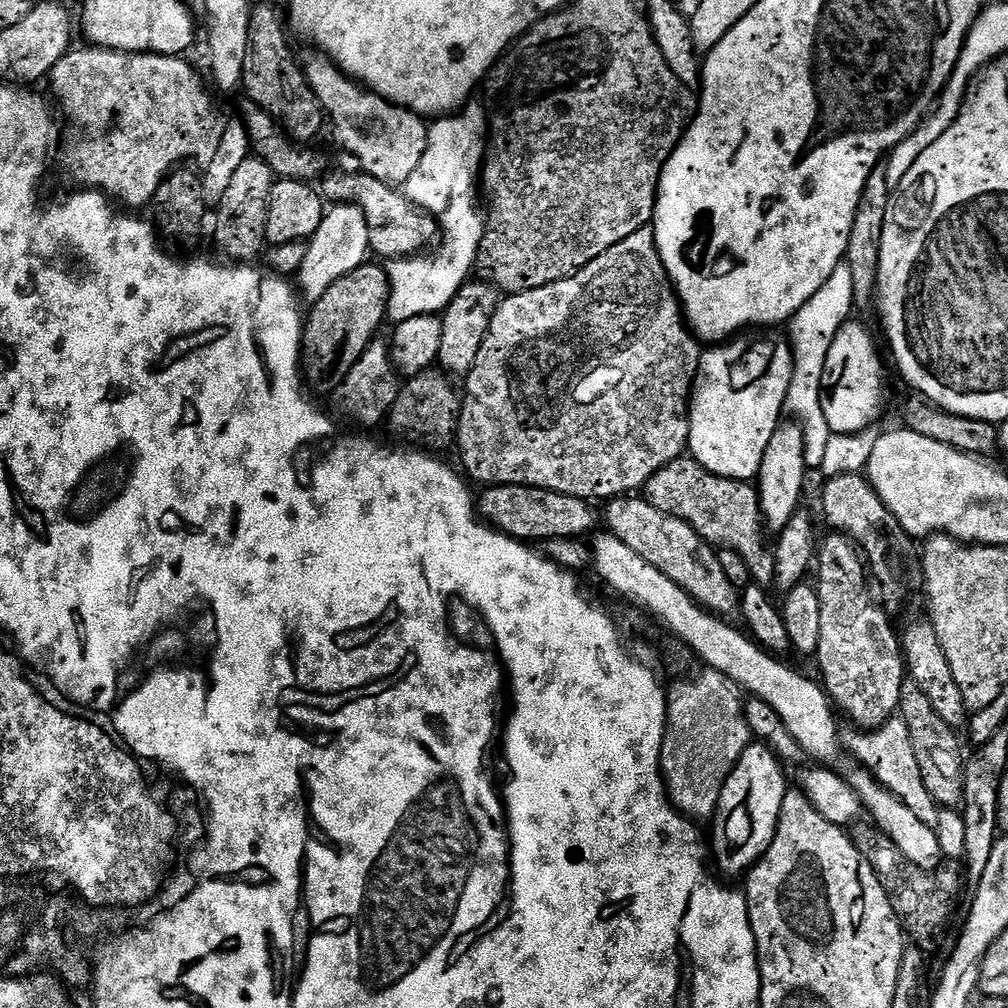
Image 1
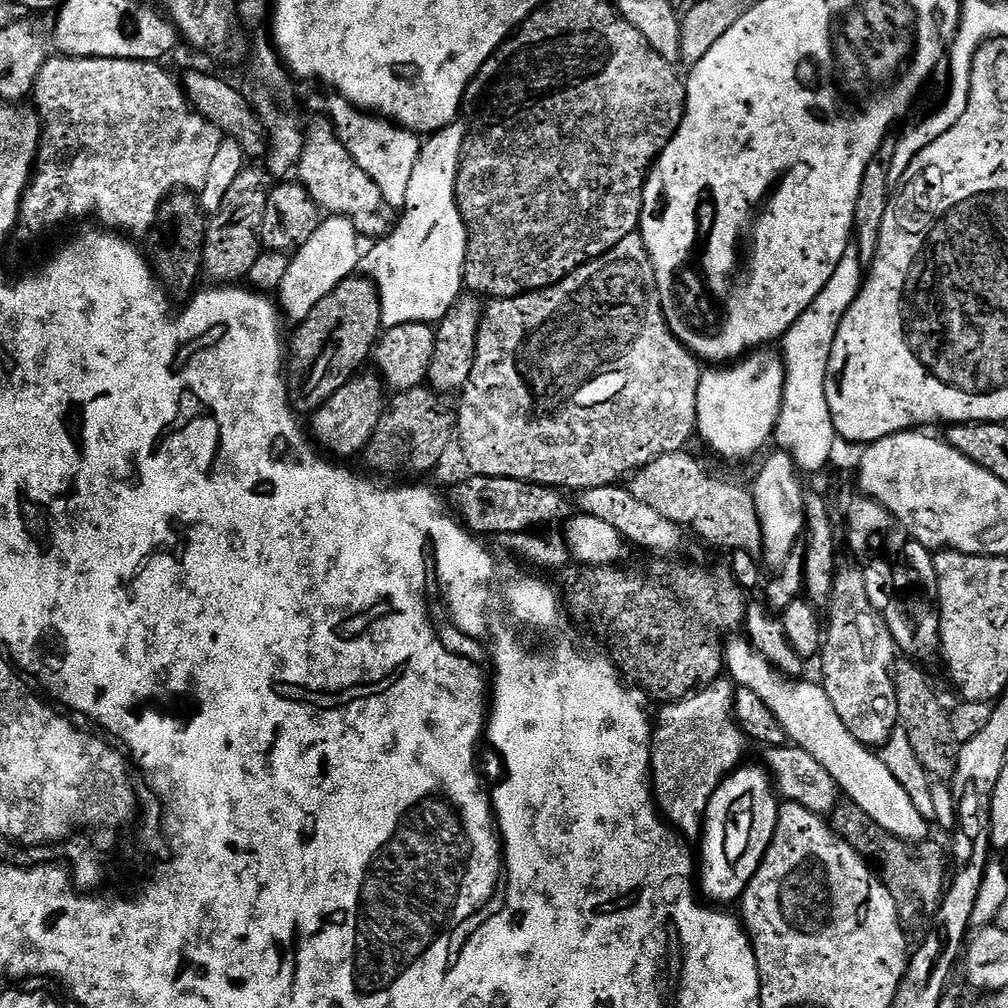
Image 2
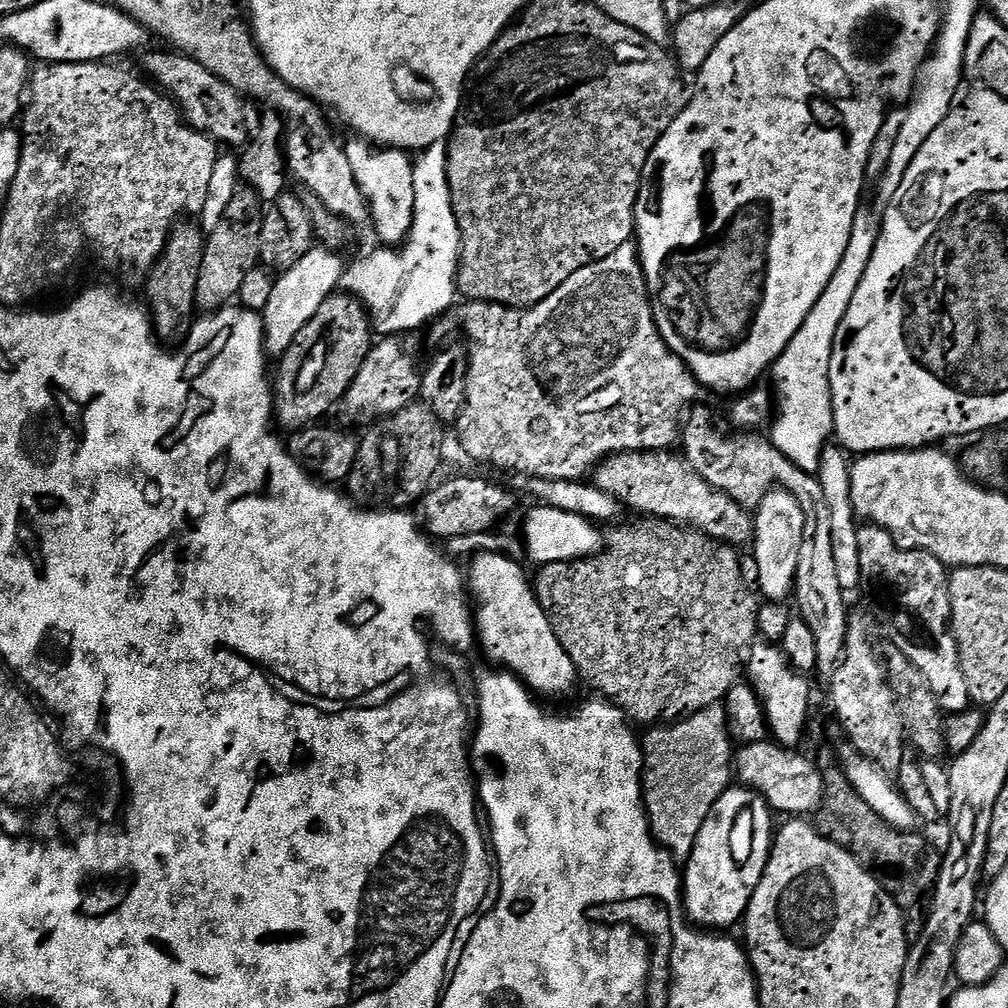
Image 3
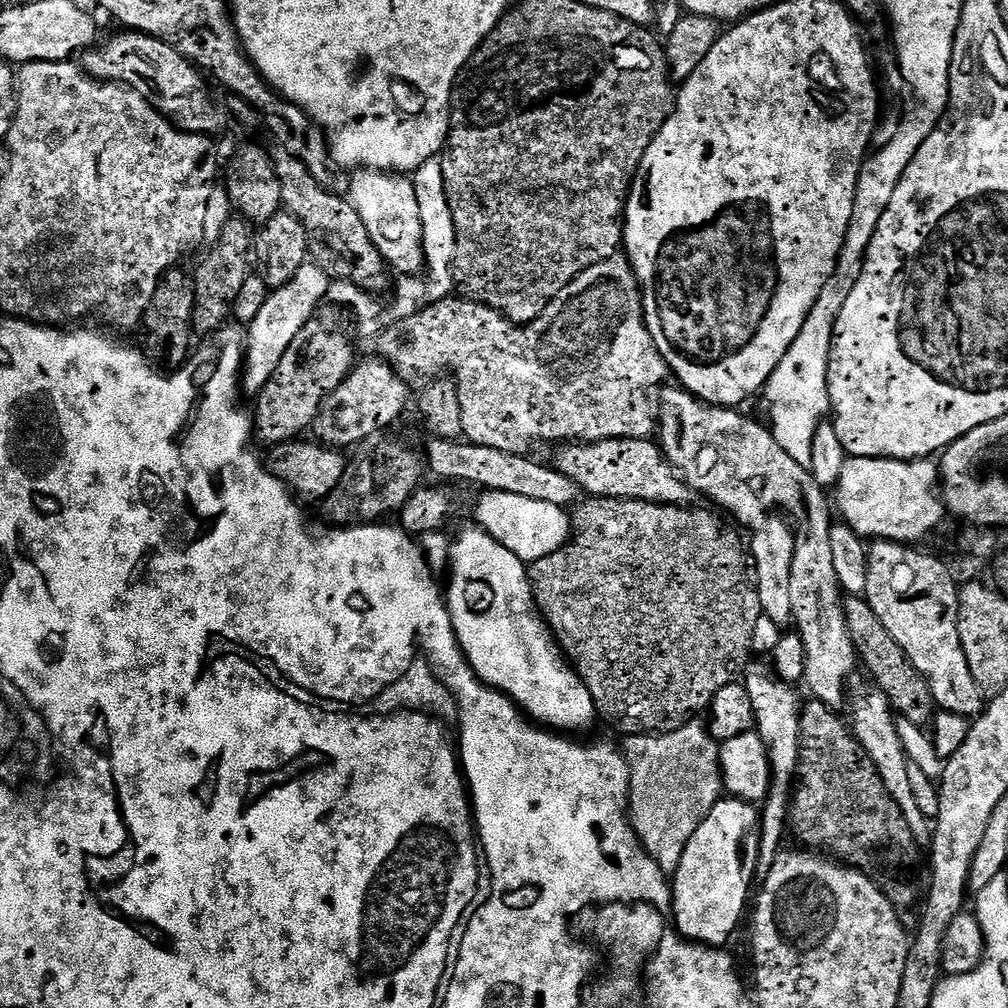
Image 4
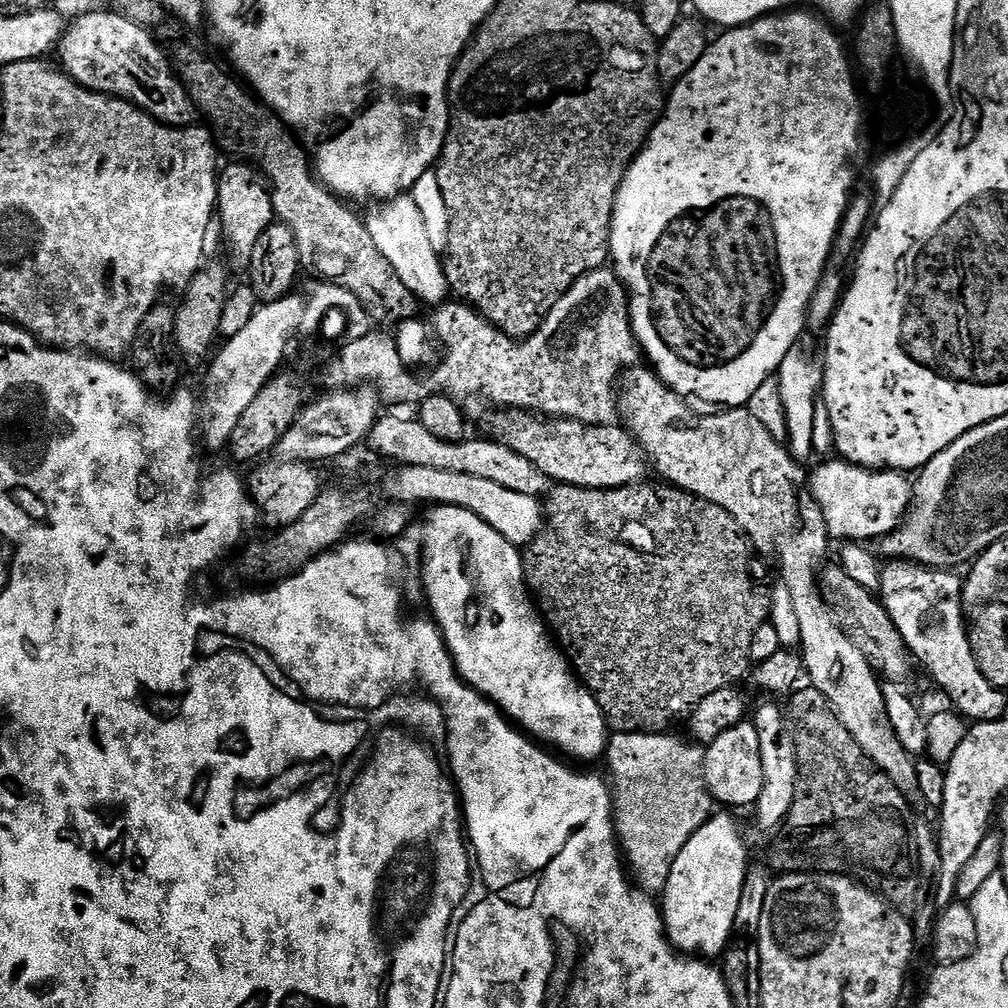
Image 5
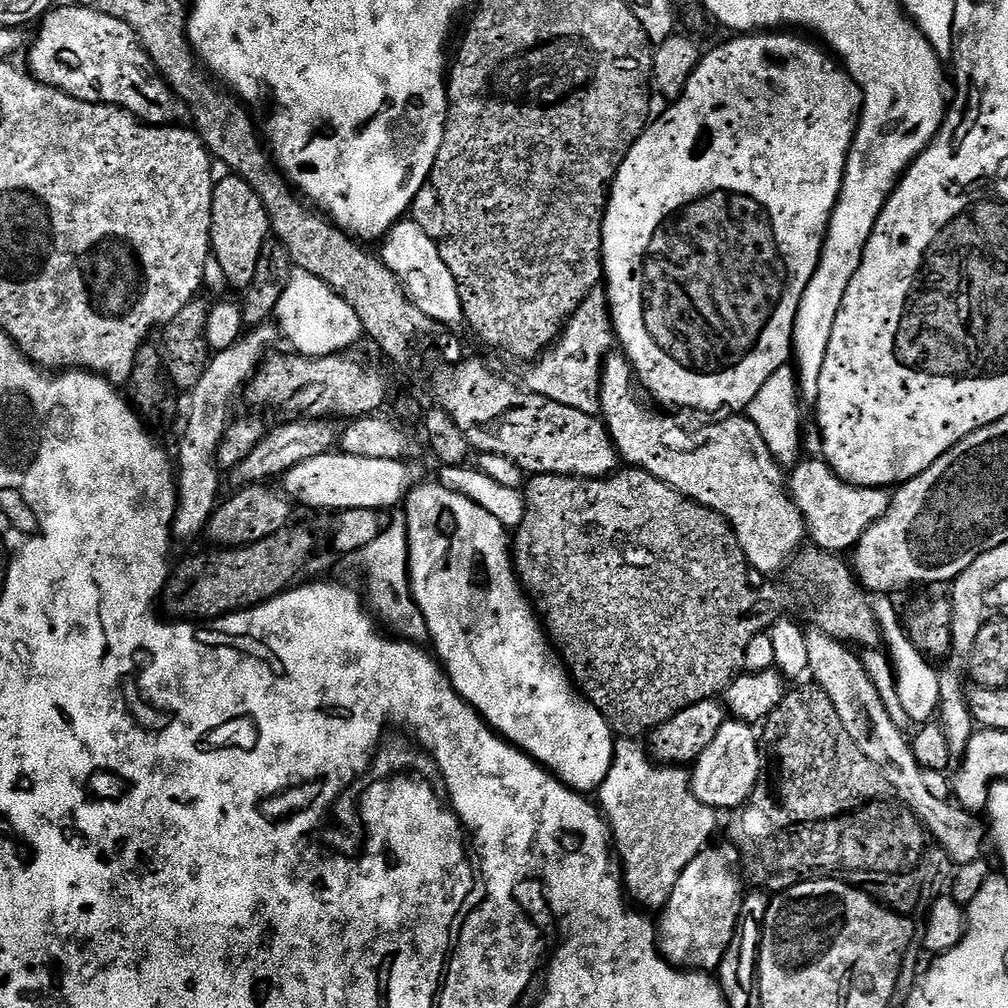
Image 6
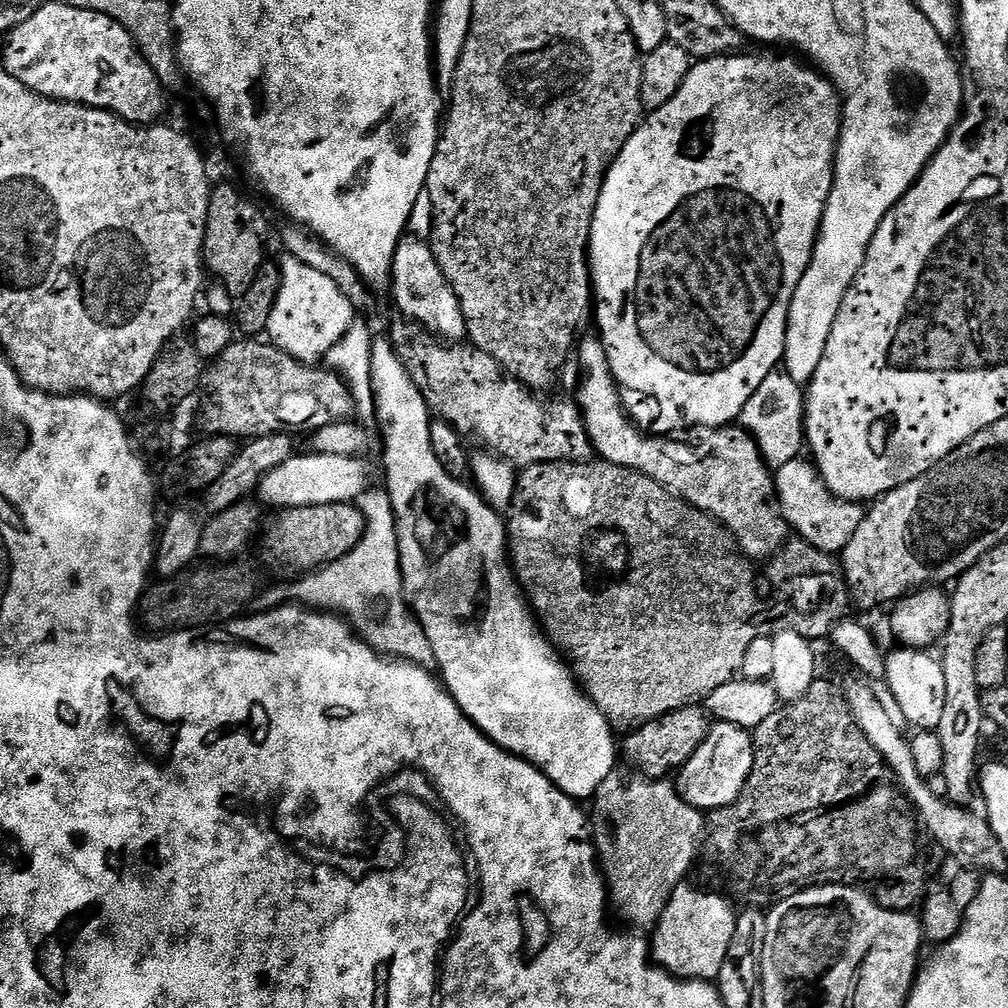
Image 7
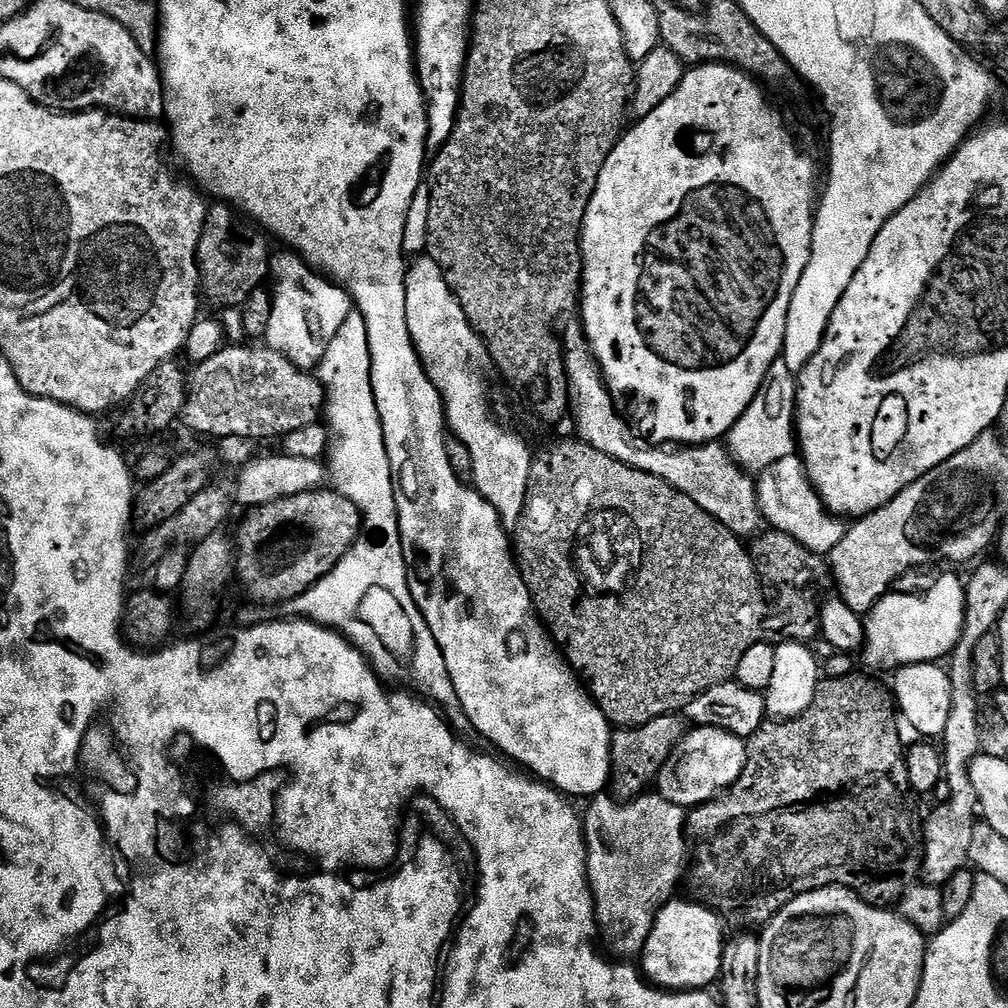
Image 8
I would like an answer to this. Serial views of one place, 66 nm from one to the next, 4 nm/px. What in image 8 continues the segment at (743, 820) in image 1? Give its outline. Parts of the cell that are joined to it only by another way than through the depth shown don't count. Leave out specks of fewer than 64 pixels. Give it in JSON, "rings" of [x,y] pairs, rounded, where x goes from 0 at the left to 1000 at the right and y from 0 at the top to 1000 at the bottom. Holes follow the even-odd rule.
{"rings":[[[668,891],[664,893],[663,897],[655,904],[653,911],[649,915],[649,919],[645,923],[645,931],[641,931],[641,938],[639,943],[633,949],[633,959],[637,965],[638,971],[642,972],[644,976],[656,982],[698,982],[703,978],[701,976],[709,977],[714,971],[714,966],[718,958],[718,950],[720,947],[720,932],[718,933],[718,925],[720,926],[720,918],[714,912],[714,908],[707,905],[706,902],[699,899],[699,897],[692,897],[686,892]]]}

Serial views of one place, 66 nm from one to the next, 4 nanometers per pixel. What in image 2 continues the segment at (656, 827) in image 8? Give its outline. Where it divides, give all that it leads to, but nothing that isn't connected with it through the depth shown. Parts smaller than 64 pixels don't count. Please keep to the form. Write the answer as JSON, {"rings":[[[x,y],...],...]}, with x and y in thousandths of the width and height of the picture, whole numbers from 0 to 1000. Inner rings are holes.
{"rings":[[[715,673],[682,690],[679,694],[662,697],[655,706],[647,727],[647,785],[655,809],[675,826],[680,834],[687,835],[695,828],[698,813],[704,800],[704,792],[714,777],[735,761],[740,731],[730,719],[728,696],[730,683],[725,674]]]}

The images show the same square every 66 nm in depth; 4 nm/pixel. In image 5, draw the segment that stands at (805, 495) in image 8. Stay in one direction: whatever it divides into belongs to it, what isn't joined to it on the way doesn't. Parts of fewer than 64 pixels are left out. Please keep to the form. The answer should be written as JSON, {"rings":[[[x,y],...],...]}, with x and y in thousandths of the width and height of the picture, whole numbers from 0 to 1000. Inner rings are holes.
{"rings":[[[836,454],[820,455],[806,468],[806,484],[804,490],[812,498],[815,510],[819,514],[821,531],[826,537],[862,538],[876,534],[893,522],[901,511],[907,497],[905,495],[906,477],[898,469],[884,466],[866,466],[845,460]]]}

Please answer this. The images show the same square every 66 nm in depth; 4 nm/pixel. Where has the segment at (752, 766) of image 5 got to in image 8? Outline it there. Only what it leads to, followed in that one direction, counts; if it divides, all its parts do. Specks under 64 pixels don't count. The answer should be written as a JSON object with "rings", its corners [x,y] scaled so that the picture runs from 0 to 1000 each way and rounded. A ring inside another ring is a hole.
{"rings":[[[688,721],[667,743],[665,752],[661,752],[650,770],[649,782],[661,796],[686,804],[710,793],[725,778],[732,776],[741,755],[742,740],[735,731],[711,722]]]}

